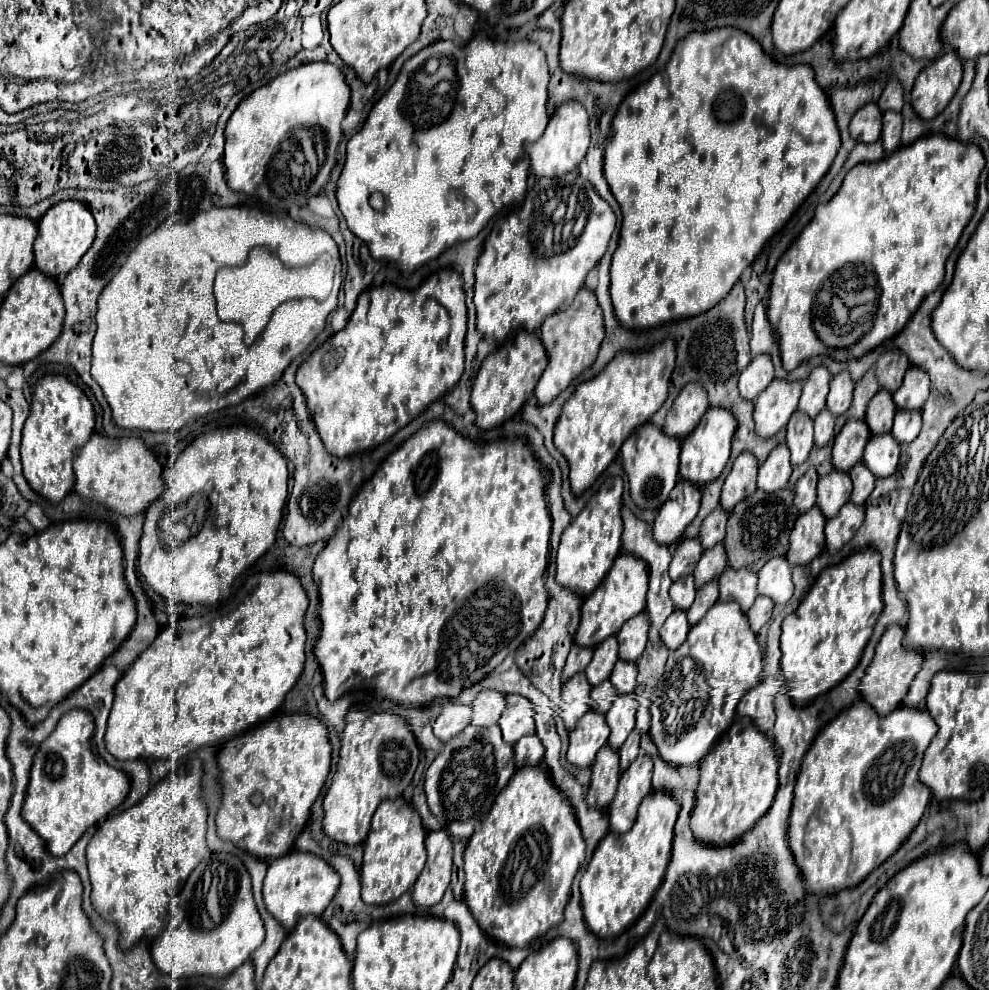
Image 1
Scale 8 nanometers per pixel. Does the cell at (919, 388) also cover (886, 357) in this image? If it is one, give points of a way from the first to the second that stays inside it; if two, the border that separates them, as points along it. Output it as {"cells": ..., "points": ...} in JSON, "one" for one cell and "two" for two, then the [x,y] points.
{"cells":"two","points":[[892,393],[896,392],[901,387],[901,384],[903,383],[903,378],[905,377],[905,374],[909,371],[909,368],[912,365]]}

